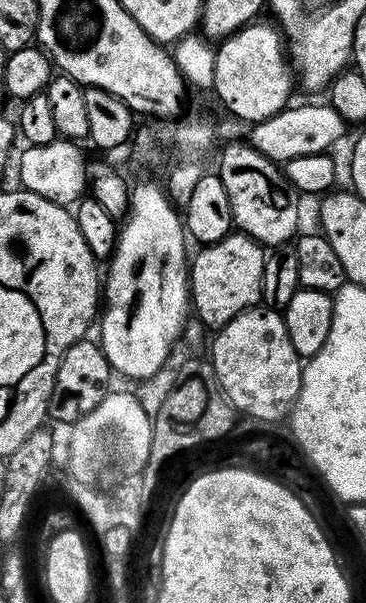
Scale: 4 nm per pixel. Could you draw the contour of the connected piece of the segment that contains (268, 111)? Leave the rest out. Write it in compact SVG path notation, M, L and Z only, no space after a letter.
M248 24L235 31L229 38L222 39L215 50L215 83L213 94L223 101L223 106L235 118L248 124L264 122L289 106L293 70L285 57L285 42L274 25L255 26Z

